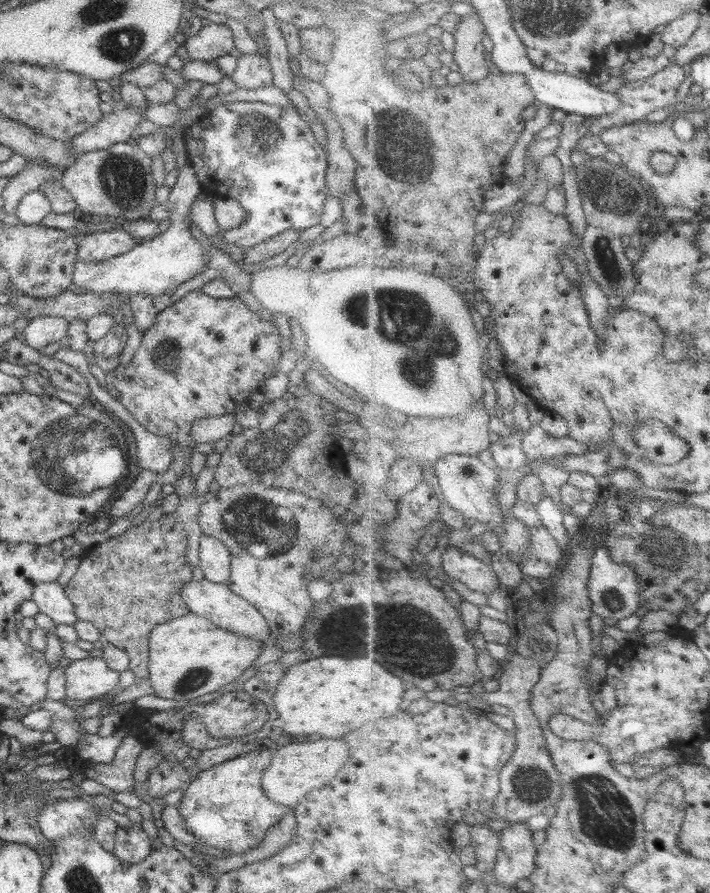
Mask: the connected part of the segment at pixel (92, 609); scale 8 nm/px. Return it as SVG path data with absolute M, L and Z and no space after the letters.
M162 519L145 521L132 526L119 536L111 536L105 541L94 544L94 548L80 561L77 573L63 586L66 596L72 601L78 620L91 622L99 631L103 640L126 652L129 656L129 670L138 680L150 680L149 634L159 624L184 616L190 612L181 597L181 588L193 580L193 566L185 559L186 532L179 522L172 519L172 530L178 526L178 538L162 536Z

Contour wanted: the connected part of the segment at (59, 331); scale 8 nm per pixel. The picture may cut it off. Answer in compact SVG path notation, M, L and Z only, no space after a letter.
M56 316L37 317L30 321L24 331L17 334L16 337L28 346L39 350L66 336L69 326L70 323L64 318Z

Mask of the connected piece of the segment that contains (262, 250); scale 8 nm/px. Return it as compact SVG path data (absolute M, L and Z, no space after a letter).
M286 230L270 239L256 244L250 249L246 249L244 253L244 265L251 266L252 264L259 264L260 262L274 258L284 251L288 250L290 246L299 244L300 231Z

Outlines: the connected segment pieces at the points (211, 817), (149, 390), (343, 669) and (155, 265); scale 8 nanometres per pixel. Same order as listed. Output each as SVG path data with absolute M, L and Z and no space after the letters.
M248 752L197 772L189 783L184 797L178 806L186 823L186 830L191 832L202 844L223 848L232 854L242 854L256 848L264 840L268 828L277 826L282 816L292 812L268 800L262 790L262 774L268 768L272 752Z
M194 289L193 291L186 293L186 295L180 297L179 300L159 312L154 326L148 328L144 334L141 344L130 362L124 366L119 365L115 369L106 372L106 386L109 390L110 396L113 396L118 402L121 402L135 420L138 421L150 434L166 436L171 442L172 462L170 463L170 468L172 468L176 473L177 481L180 481L180 479L184 477L186 468L188 468L190 464L193 450L196 450L196 442L190 436L193 422L196 422L199 418L210 418L232 414L237 404L248 402L248 396L250 396L252 392L259 392L264 386L264 380L270 378L270 376L273 376L279 370L278 363L283 356L283 352L280 348L282 346L282 338L280 338L278 328L273 322L267 319L266 315L262 311L253 312L250 310L248 305L237 296L217 299L212 298L208 294L204 294L200 289Z
M314 658L310 662L302 662L288 668L280 684L276 685L278 692L274 694L273 702L284 720L284 728L290 734L322 734L324 738L342 738L346 732L362 726L370 720L380 720L398 714L404 702L404 680L396 674L390 674L378 660L370 662L364 658Z
M188 160L187 164L179 169L178 182L172 188L166 203L170 211L168 217L172 223L168 230L153 240L136 245L126 254L110 258L108 262L86 264L86 262L76 261L73 282L85 292L113 290L121 294L146 293L155 297L176 290L178 285L201 274L201 269L206 267L206 253L202 249L202 244L192 237L189 225L190 208L201 193L203 193L202 188Z

